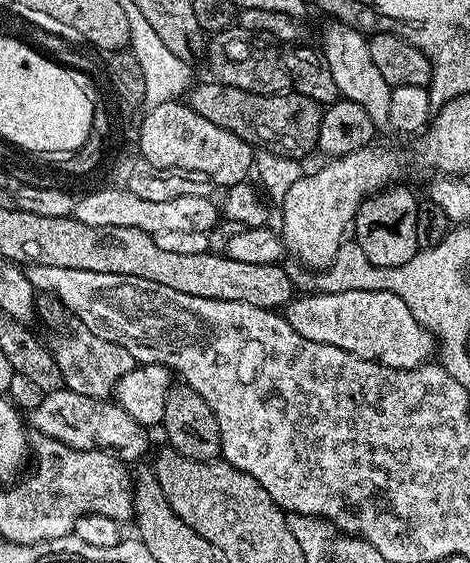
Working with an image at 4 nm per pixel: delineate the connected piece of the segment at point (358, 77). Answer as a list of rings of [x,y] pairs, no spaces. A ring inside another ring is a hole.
[[[331,22],[328,25],[323,32],[321,51],[325,62],[329,62],[329,70],[337,82],[340,97],[364,107],[376,126],[383,126],[383,123],[386,125],[390,121],[389,98],[393,85],[385,82],[381,70],[377,70],[373,57],[369,55],[368,37],[362,32],[353,30],[353,26],[345,26],[338,22]]]

